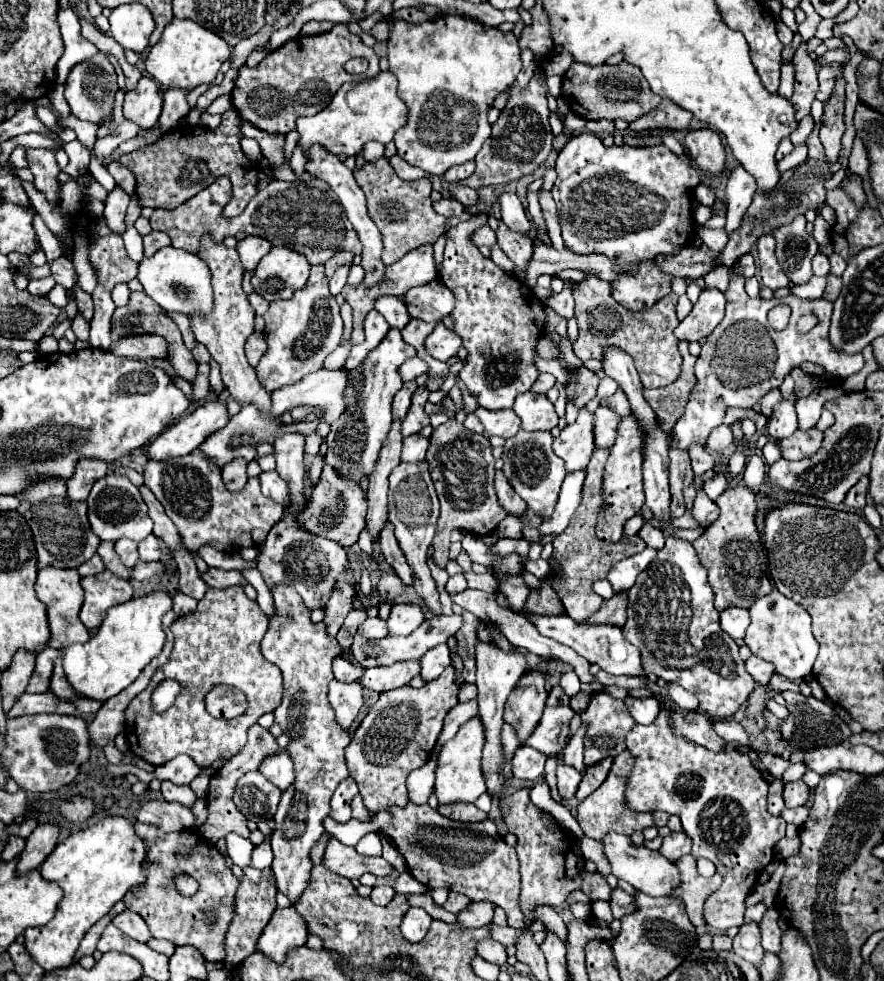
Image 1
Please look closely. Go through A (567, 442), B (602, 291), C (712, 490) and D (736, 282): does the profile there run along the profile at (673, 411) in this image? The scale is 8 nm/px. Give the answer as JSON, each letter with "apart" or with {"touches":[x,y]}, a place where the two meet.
{"A":"apart","B":{"touches":[676,376]},"C":"apart","D":{"touches":[689,395]}}

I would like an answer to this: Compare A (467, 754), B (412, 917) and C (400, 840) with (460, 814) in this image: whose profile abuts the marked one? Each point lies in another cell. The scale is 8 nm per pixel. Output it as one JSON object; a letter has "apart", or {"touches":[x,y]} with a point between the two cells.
{"A":{"touches":[457,802]},"B":"apart","C":{"touches":[458,820]}}

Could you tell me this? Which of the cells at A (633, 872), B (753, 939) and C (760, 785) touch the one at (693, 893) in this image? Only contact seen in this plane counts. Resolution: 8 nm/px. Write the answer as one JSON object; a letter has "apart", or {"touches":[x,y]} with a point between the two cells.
{"A":{"touches":[680,877]},"B":"apart","C":{"touches":[709,895]}}

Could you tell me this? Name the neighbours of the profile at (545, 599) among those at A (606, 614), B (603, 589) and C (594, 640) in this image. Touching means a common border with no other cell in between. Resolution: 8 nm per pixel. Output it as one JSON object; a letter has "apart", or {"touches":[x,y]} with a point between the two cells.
{"A":"apart","B":"apart","C":{"touches":[546,615]}}

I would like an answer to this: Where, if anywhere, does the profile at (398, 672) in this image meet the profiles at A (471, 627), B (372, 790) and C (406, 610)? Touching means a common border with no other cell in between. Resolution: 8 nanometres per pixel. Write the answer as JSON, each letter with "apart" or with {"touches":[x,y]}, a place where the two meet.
{"A":"apart","B":{"touches":[393,688]},"C":"apart"}

